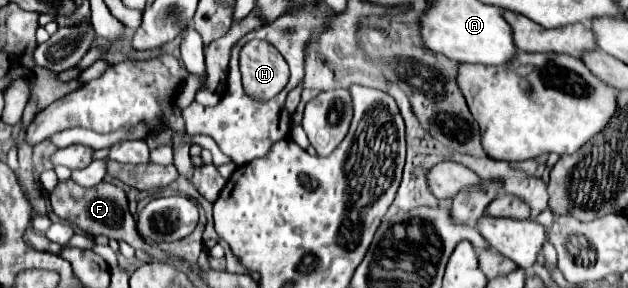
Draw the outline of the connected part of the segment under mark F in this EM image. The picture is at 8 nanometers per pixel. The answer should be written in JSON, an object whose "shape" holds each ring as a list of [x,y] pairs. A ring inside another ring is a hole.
{"shape":[[[66,180],[66,182],[60,182],[56,192],[50,194],[50,204],[52,204],[52,210],[58,218],[62,220],[68,220],[72,226],[80,228],[82,232],[90,234],[90,236],[96,236],[96,234],[104,234],[108,238],[114,238],[114,240],[124,240],[128,242],[132,248],[142,248],[146,250],[150,256],[154,258],[162,258],[162,250],[156,248],[156,246],[146,246],[146,242],[136,234],[136,228],[134,228],[134,218],[132,214],[128,212],[128,200],[126,200],[126,194],[122,188],[110,184],[110,182],[100,182],[98,186],[94,188],[82,188],[78,184],[74,184],[72,180]]]}

